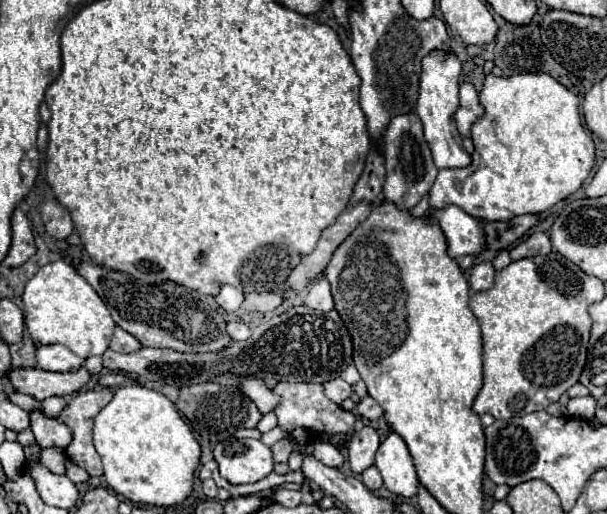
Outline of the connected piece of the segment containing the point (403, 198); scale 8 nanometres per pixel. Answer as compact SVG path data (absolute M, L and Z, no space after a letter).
M410 113L408 117L396 117L396 121L388 125L388 133L384 135L384 159L386 159L386 183L382 189L382 201L392 203L404 211L412 209L430 191L438 173L436 165L432 165L428 145L424 145L422 125L416 113Z

